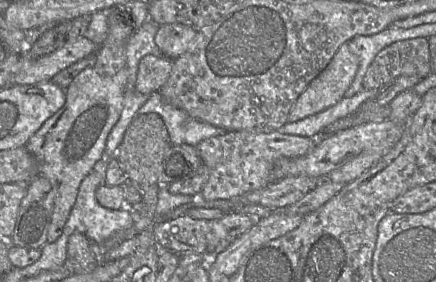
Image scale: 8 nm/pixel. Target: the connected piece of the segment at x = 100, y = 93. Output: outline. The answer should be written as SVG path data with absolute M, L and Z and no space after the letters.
M126 65L113 76L101 76L92 67L81 71L65 89L66 102L64 106L48 118L24 146L38 162L39 176L47 178L55 186L56 196L46 243L55 242L62 234L70 210L75 203L81 181L104 155L107 137L117 123L123 109L127 76Z

